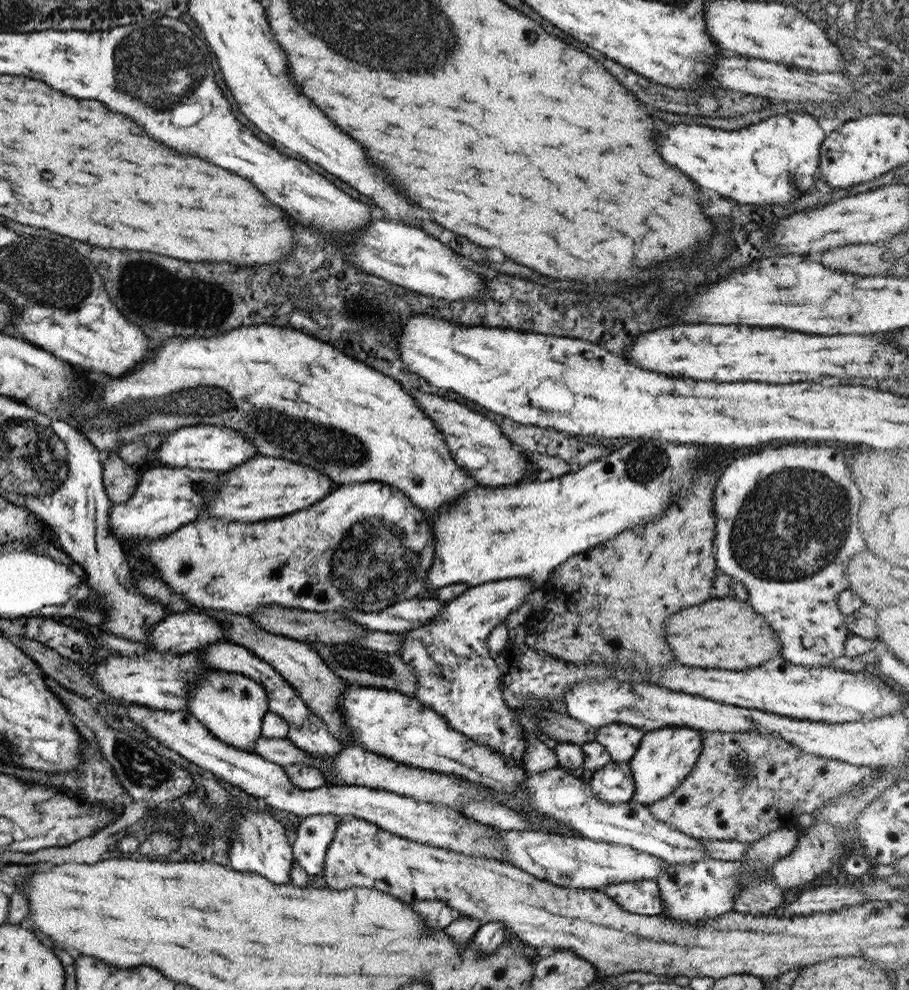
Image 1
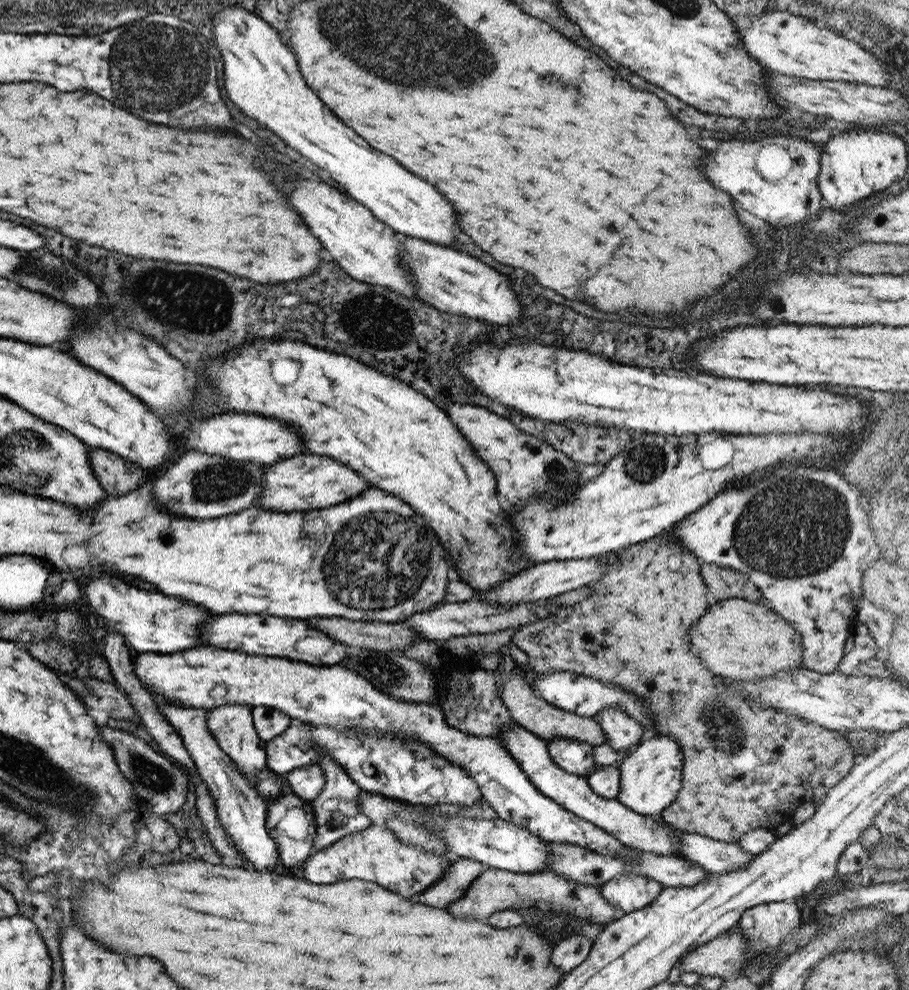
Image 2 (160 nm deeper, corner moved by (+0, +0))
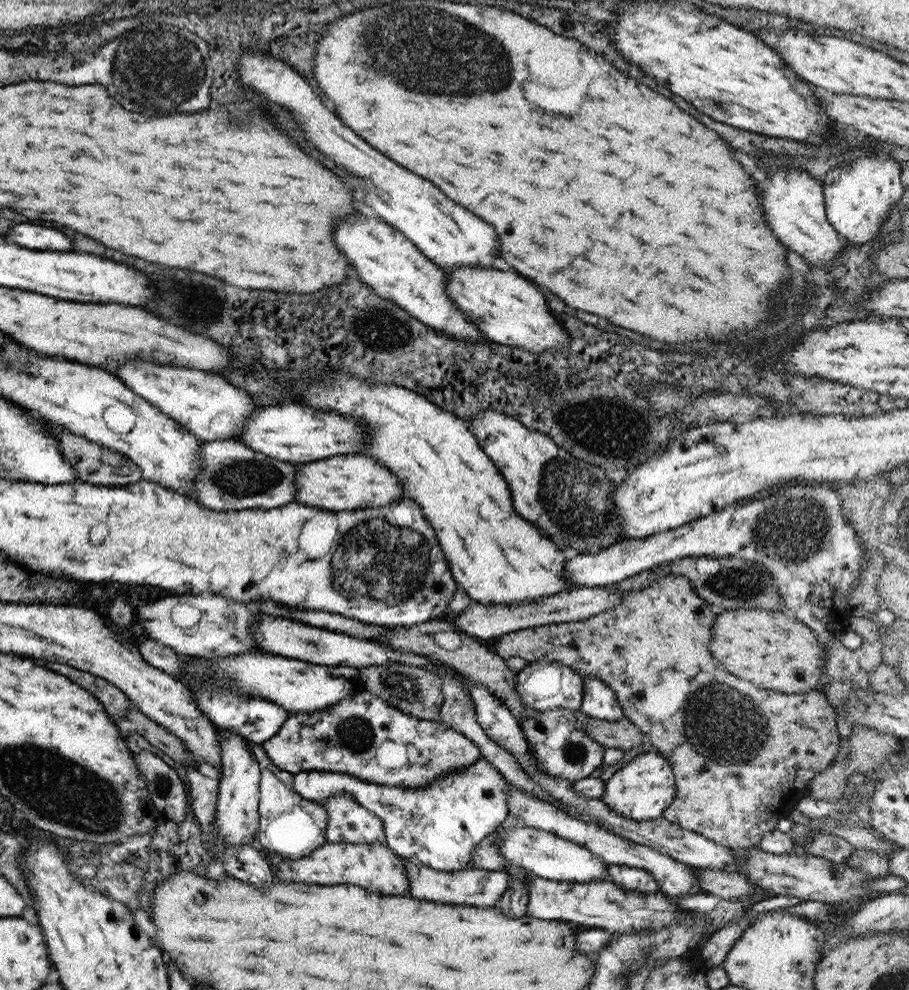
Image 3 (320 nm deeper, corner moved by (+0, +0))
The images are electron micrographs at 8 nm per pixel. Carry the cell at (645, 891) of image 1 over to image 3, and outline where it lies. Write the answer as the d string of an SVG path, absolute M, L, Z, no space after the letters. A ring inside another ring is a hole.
M613 863L612 865L607 865L606 876L607 880L615 883L624 891L636 890L643 894L651 894L658 890L657 883L651 874L639 867Z

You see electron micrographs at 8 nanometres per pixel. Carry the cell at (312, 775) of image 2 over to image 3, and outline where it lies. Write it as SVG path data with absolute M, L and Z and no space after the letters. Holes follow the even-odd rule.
M483 756L464 769L451 771L435 779L429 788L385 786L365 782L355 775L329 770L306 770L292 775L292 789L301 798L320 804L336 794L352 794L352 800L379 818L385 830L384 842L389 849L403 859L414 860L436 871L459 871L470 868L474 848L482 843L482 838L493 831L508 814L506 793L508 784Z

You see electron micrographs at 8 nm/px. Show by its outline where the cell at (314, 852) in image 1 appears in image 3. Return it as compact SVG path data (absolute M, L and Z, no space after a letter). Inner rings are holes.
M352 794L330 796L321 806L327 813L325 840L331 843L384 842L381 821L352 800Z

